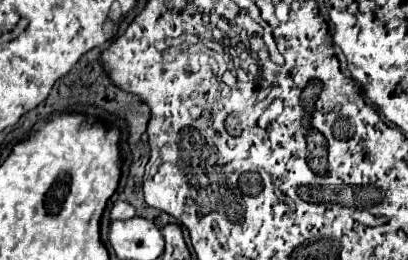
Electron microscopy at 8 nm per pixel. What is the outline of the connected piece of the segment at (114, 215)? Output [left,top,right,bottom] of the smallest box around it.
[109,200,135,220]

